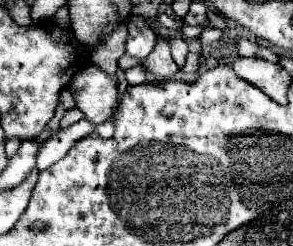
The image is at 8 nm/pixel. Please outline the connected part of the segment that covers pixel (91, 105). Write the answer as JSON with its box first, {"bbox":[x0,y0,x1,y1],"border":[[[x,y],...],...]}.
{"bbox":[68,65,118,125],"border":[[[86,65],[84,69],[80,69],[72,77],[68,89],[74,95],[76,107],[92,125],[104,123],[112,115],[112,109],[118,105],[116,81],[112,81],[96,65]]]}

